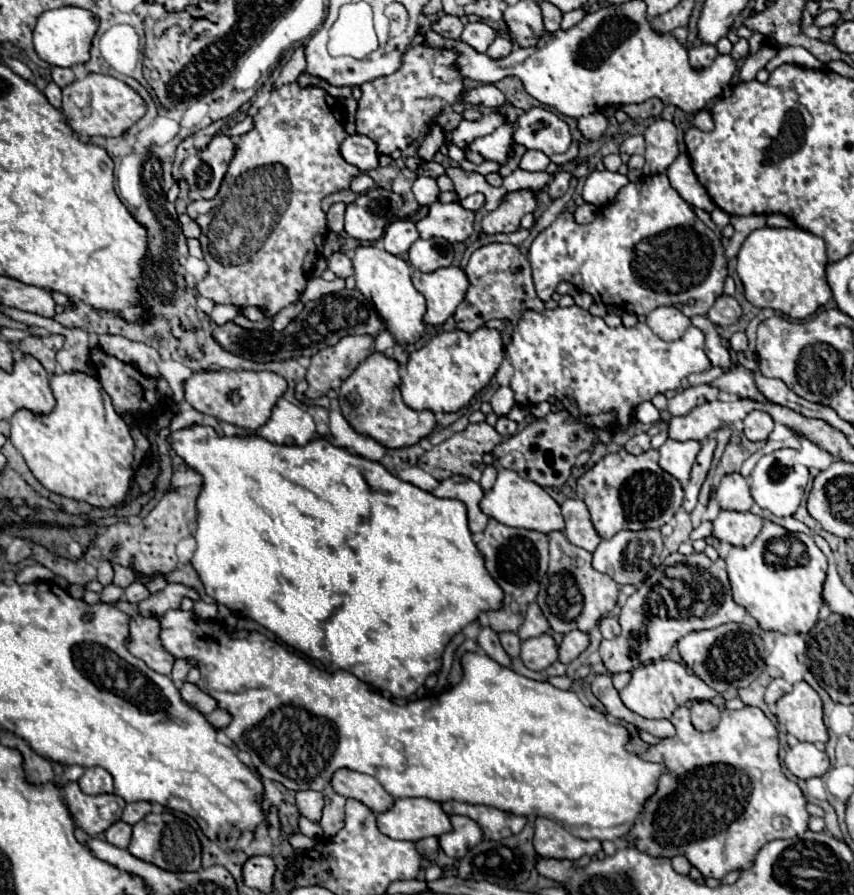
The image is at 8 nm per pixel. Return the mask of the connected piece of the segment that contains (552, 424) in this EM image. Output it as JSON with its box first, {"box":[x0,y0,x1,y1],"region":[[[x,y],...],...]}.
{"box":[493,410,597,488],"region":[[[557,410],[549,412],[545,418],[533,420],[527,424],[521,432],[517,432],[511,438],[503,438],[493,450],[493,466],[495,468],[507,468],[523,476],[525,480],[531,480],[539,484],[541,488],[561,488],[567,478],[571,476],[571,468],[575,464],[575,458],[591,450],[595,446],[597,436],[595,434],[585,434],[589,430],[587,424],[577,422],[571,418],[567,410]]]}

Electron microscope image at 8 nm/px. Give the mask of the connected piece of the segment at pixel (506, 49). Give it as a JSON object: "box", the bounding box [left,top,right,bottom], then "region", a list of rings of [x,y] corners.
{"box":[487,36,513,58],"region":[[[497,36],[495,40],[493,40],[493,44],[489,46],[489,50],[487,50],[487,54],[491,56],[491,58],[505,58],[509,52],[511,52],[511,48],[513,48],[513,42],[509,40],[509,38],[503,38],[503,36]]]}

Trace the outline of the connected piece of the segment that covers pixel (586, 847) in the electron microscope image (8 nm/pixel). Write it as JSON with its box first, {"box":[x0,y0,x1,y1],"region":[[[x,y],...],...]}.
{"box":[535,818,601,860],"region":[[[549,818],[535,820],[535,850],[543,858],[579,860],[581,856],[595,856],[601,850],[599,840],[581,840],[571,836],[565,828]]]}

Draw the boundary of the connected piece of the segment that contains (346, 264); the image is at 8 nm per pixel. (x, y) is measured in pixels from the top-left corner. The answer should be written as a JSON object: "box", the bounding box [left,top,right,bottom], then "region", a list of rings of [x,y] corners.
{"box":[329,252,353,278],"region":[[[333,252],[331,256],[329,256],[329,270],[333,270],[337,276],[341,276],[341,278],[347,278],[347,276],[351,276],[353,274],[353,264],[351,264],[351,260],[347,258],[347,254],[343,254],[343,252]]]}

